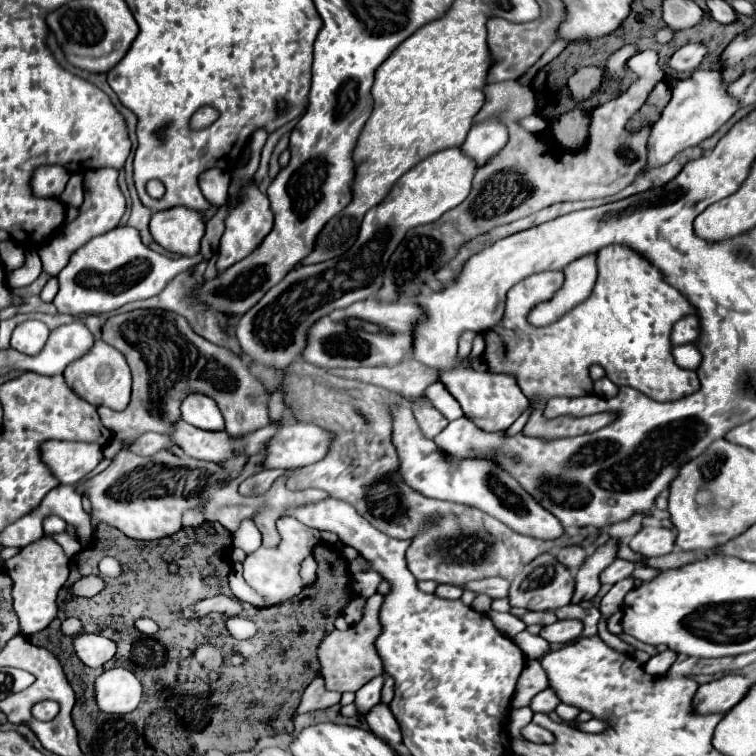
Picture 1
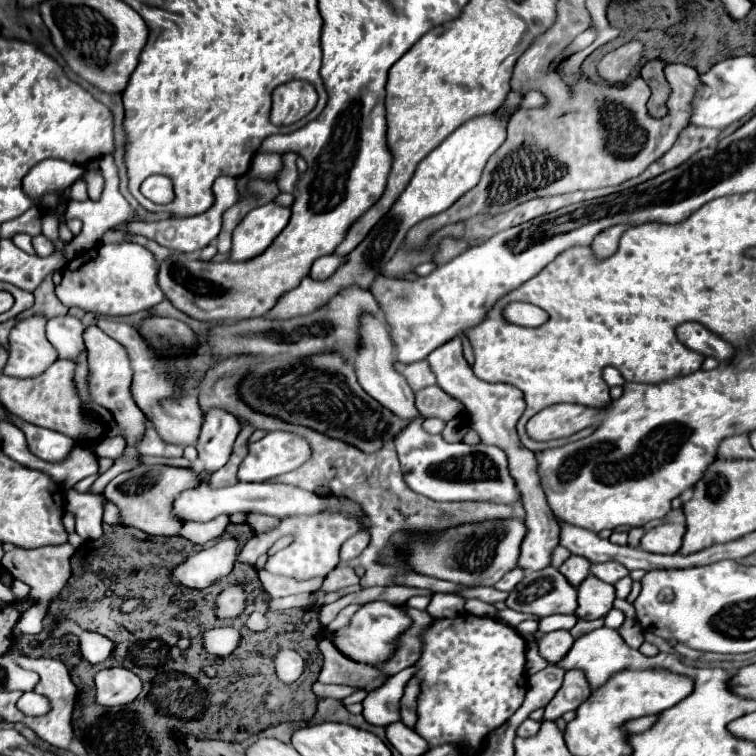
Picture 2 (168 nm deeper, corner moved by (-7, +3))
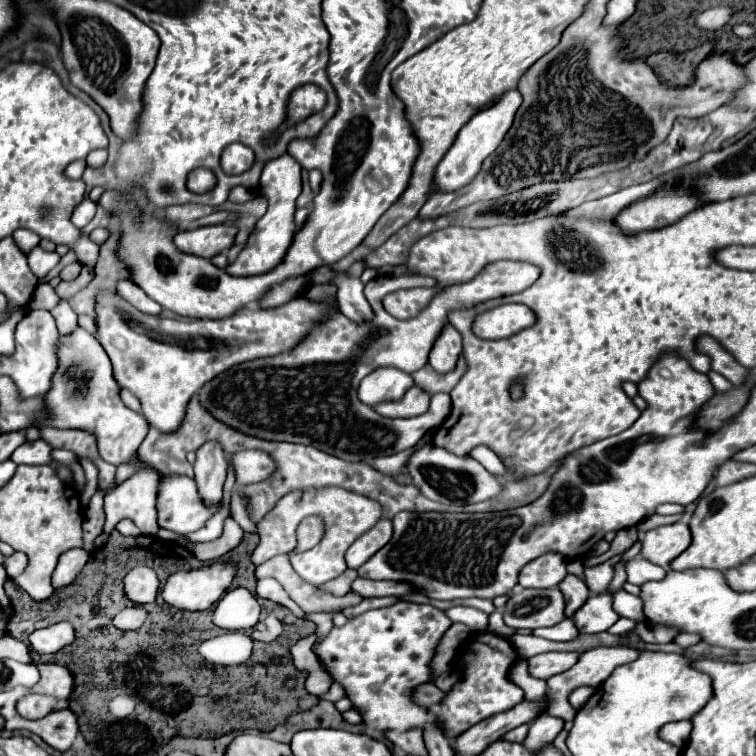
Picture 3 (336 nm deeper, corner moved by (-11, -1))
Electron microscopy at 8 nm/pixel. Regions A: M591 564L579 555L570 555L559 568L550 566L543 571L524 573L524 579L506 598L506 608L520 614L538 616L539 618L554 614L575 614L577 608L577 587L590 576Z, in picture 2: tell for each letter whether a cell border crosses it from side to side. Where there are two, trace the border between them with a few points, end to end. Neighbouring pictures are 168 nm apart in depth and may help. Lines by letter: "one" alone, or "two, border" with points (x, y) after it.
A: two, border (558, 568), (557, 570), (576, 588)

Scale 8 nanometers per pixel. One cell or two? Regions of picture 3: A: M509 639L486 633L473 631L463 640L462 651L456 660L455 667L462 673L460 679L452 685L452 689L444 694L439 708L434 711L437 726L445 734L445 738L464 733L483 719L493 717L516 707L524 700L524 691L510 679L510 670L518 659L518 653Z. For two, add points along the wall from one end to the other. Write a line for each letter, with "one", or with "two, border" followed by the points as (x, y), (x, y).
A: one

